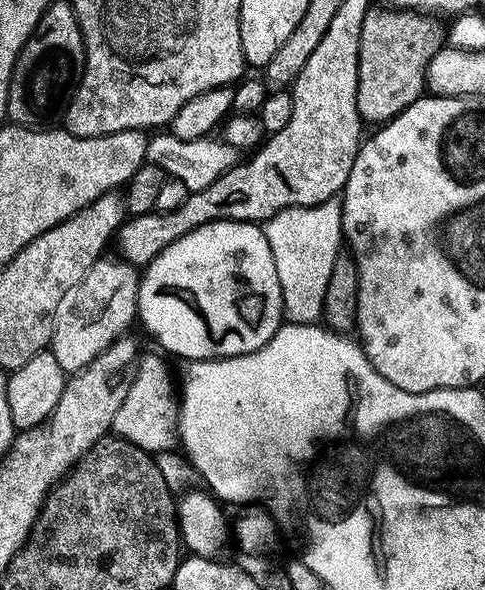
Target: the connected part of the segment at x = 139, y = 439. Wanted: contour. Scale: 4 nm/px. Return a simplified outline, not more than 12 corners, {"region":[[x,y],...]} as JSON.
{"region":[[139,358],[117,438],[151,453],[179,442],[176,379]]}

